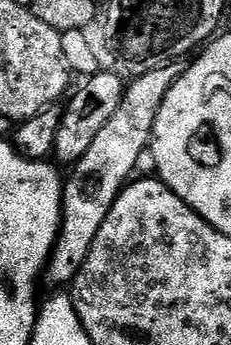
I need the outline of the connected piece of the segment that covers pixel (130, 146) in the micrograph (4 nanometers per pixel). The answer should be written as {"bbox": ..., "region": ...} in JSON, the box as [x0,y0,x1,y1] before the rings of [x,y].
{"bbox":[44,63,180,286],"region":[[[166,63],[163,69],[150,67],[134,82],[125,86],[122,102],[116,107],[112,119],[100,127],[100,135],[92,139],[92,147],[84,151],[84,155],[73,162],[70,178],[65,178],[62,187],[62,223],[58,227],[58,240],[50,251],[44,270],[45,280],[54,285],[69,286],[74,276],[80,271],[84,259],[88,259],[88,251],[92,247],[92,239],[96,239],[96,231],[104,223],[112,203],[118,198],[124,186],[131,180],[134,168],[138,165],[142,153],[147,152],[150,138],[154,132],[154,116],[162,103],[166,92],[180,76],[177,64]]]}

